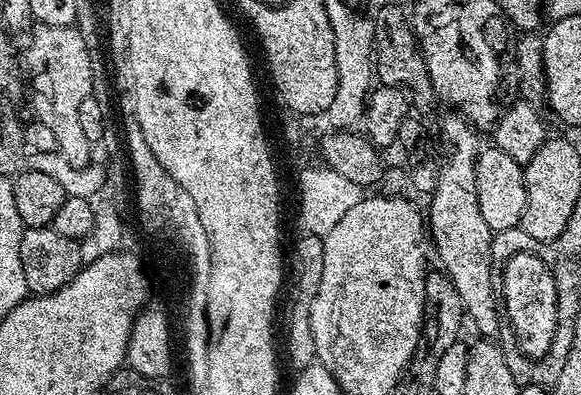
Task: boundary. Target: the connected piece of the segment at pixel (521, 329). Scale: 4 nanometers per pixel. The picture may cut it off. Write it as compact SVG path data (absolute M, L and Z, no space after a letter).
M520 251L507 256L504 271L500 273L500 291L504 293L504 315L511 325L519 349L528 357L538 359L552 347L556 329L560 326L558 317L558 290L550 267L539 255Z

